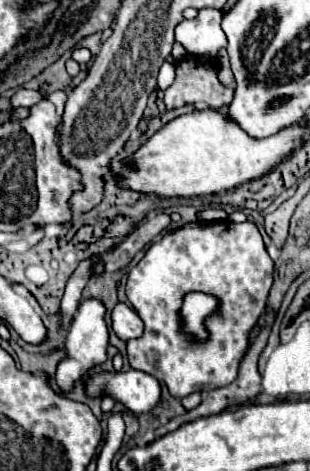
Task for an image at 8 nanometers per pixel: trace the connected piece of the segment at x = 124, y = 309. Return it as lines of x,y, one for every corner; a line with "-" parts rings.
117,302
117,306
111,312
111,318
113,318
113,330
121,340
127,342
127,340
139,338
143,334
143,322
131,306

